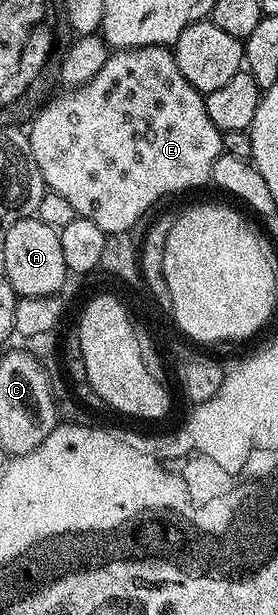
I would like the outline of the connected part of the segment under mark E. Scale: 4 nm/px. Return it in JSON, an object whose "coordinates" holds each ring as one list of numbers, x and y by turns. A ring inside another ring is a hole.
{"coordinates":[[153,45,152,47,140,47,139,49,120,49,111,52,109,59,104,63,104,67,100,67,100,71,96,71,96,75,88,83,79,85,77,87,67,88,66,93,62,93,57,97,57,95,51,96,47,100,46,104,34,114,32,120,28,125,28,136,30,139,30,146,32,147,32,155,36,159,36,167,40,167,40,175,46,180,46,188,51,193,63,196,64,199,68,201,75,209,77,216,83,217,84,219,92,219,92,223,96,223,96,227,103,229,106,234,114,233,130,233,133,230,133,225,149,211,150,205,157,203,161,197,166,197,169,193,182,193,185,189,198,189,201,185,209,186,211,184,210,176,212,175,212,167,216,163,216,159,222,156,222,130,216,127,216,123,212,123,212,119,208,119,208,111,206,110,206,98,203,94,196,91,196,87,192,87,192,83,188,83,188,79,184,79,184,75,180,75,180,67,176,67,176,59,174,58,173,52,165,45]]}

